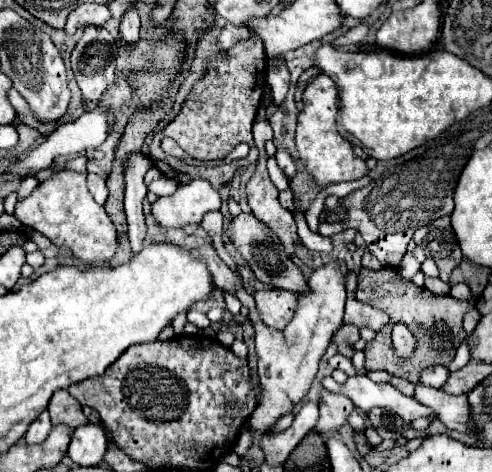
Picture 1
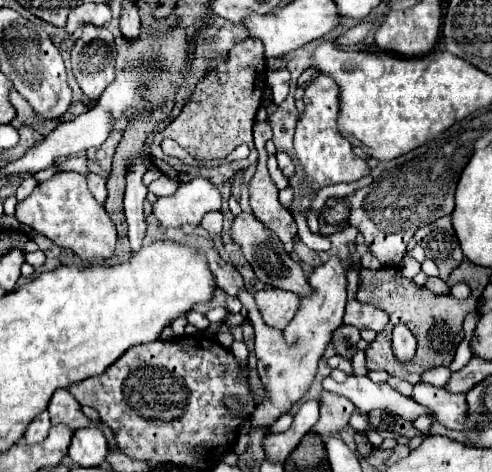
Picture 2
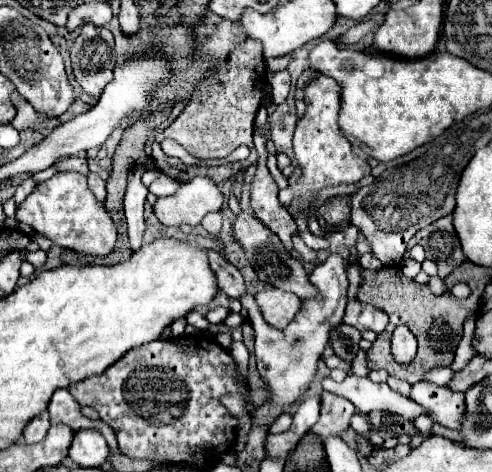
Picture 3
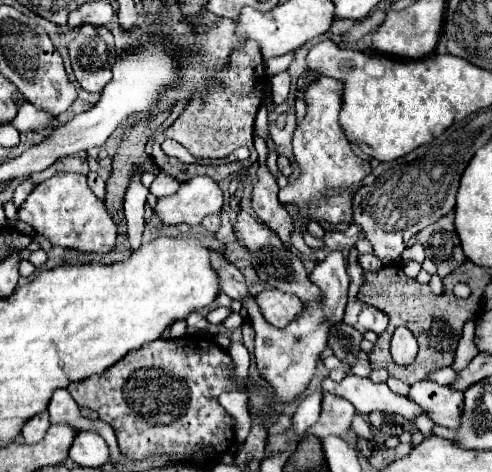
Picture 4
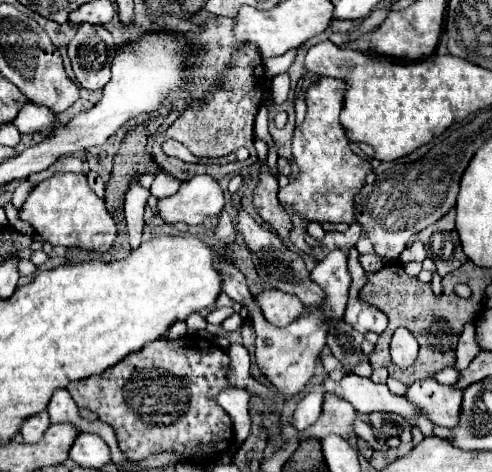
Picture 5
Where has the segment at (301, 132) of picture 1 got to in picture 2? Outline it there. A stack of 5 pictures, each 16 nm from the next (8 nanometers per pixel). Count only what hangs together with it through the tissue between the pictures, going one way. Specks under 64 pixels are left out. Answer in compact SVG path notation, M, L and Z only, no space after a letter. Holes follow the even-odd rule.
M320 74L306 86L304 104L306 104L306 110L300 116L298 126L296 126L296 134L294 134L294 150L296 150L296 158L302 164L304 174L306 174L312 188L294 188L294 192L280 190L280 200L288 200L288 202L302 200L310 192L318 192L324 186L342 184L342 182L356 182L362 176L370 174L366 160L360 160L352 152L350 142L338 130L336 120L338 120L338 110L340 110L340 86L332 78Z

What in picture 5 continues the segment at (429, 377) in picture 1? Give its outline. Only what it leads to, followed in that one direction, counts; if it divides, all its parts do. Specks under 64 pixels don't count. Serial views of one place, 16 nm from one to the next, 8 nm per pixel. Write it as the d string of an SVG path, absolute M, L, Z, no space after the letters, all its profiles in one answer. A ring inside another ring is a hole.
M444 368L442 372L434 374L434 378L442 384L456 384L456 378L460 378L460 372L456 368Z

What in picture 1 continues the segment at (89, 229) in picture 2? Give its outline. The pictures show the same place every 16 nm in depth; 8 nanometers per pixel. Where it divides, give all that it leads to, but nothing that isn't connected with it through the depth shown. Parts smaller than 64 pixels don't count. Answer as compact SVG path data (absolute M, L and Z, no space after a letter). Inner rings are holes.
M60 170L52 174L50 180L38 184L28 198L16 204L14 216L22 224L44 234L56 246L70 248L74 256L84 262L94 264L98 260L110 260L114 256L116 226L112 224L104 206L96 204L94 196L88 192L86 174L72 170Z

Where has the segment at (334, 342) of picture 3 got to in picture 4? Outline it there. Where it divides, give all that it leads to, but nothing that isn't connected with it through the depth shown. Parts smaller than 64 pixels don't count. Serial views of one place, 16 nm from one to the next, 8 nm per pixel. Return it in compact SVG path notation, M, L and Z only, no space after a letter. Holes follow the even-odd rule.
M336 322L330 326L330 334L328 334L328 346L332 348L334 356L348 366L348 370L358 362L358 354L360 354L360 342L364 340L364 336L354 330L350 324L346 322Z

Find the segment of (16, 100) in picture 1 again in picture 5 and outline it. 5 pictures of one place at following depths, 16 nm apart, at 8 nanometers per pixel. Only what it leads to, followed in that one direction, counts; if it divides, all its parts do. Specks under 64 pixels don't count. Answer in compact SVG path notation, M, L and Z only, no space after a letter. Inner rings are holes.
M26 104L12 124L22 134L38 134L38 132L54 130L56 120L58 120L58 114L54 114L50 108L38 108L34 104Z

